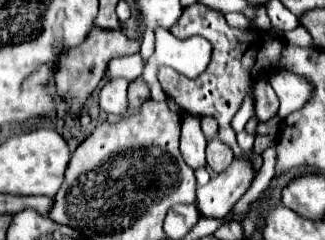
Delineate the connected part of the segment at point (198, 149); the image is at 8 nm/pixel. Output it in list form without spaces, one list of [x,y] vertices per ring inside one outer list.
[[[193,115],[183,117],[183,127],[181,127],[181,155],[185,163],[197,171],[199,167],[205,167],[205,135],[199,127],[199,119]]]

